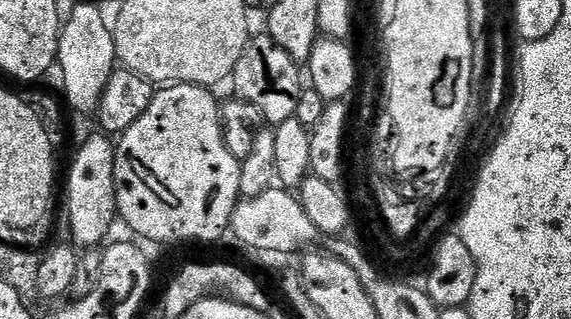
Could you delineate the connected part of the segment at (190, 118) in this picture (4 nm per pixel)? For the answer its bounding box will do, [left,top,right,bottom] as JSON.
[114,84,242,244]

